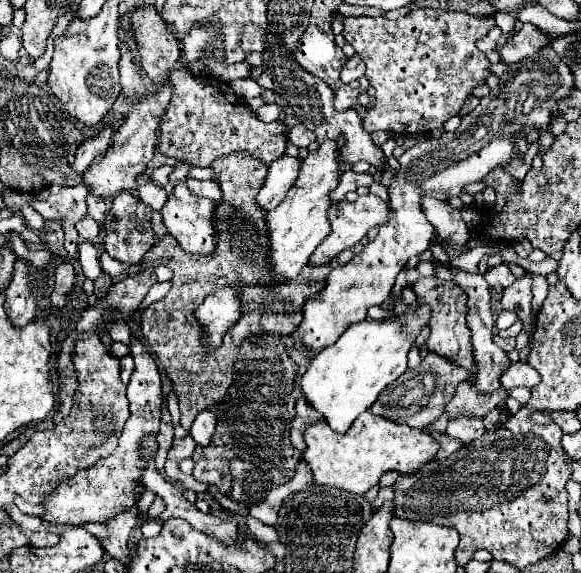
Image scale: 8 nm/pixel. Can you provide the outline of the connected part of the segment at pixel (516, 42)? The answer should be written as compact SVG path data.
M523 24L523 28L513 32L505 42L505 46L499 48L499 56L503 64L513 64L523 58L535 56L547 44L549 44L547 36L543 36L533 24Z

